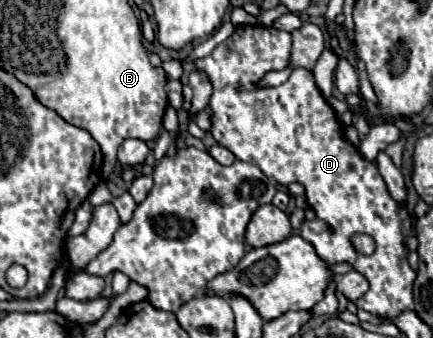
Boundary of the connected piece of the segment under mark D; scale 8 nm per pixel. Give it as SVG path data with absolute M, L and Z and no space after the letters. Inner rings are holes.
M248 25L248 27L236 27L236 31L224 43L220 43L212 51L212 55L194 61L194 69L202 71L214 87L208 103L210 119L212 119L210 133L216 139L216 143L230 149L236 159L258 165L262 173L274 179L276 183L280 185L290 185L294 181L302 183L306 187L306 201L316 211L316 219L304 221L300 229L302 239L312 243L320 259L326 261L328 265L346 261L354 267L354 271L358 271L368 279L370 291L366 291L366 295L362 295L356 301L358 309L382 317L396 317L400 311L414 307L412 283L416 279L416 273L408 265L408 249L406 249L406 237L412 229L410 215L404 207L400 207L390 197L386 183L378 173L376 163L366 161L356 149L352 149L352 145L346 143L342 133L338 131L328 133L328 107L322 105L322 95L316 87L311 71L302 68L294 69L290 79L280 87L258 85L268 71L284 69L288 65L290 47L292 47L290 33L278 31L274 27ZM362 233L370 235L376 243L372 255L362 255L352 245L352 237Z

